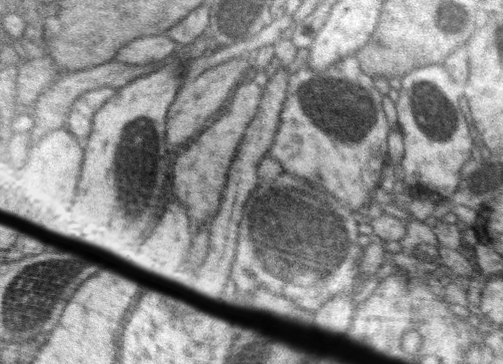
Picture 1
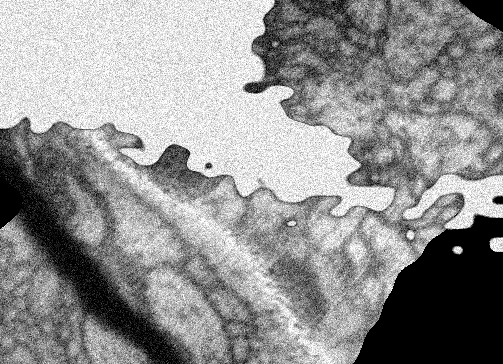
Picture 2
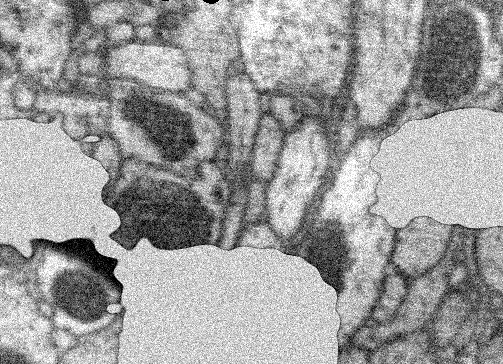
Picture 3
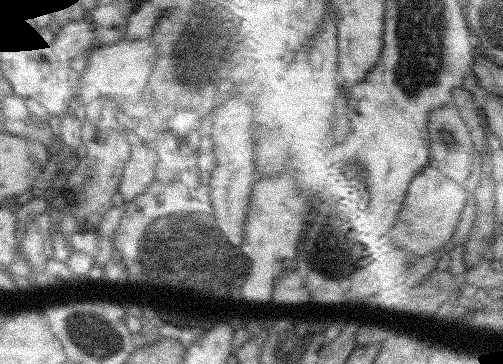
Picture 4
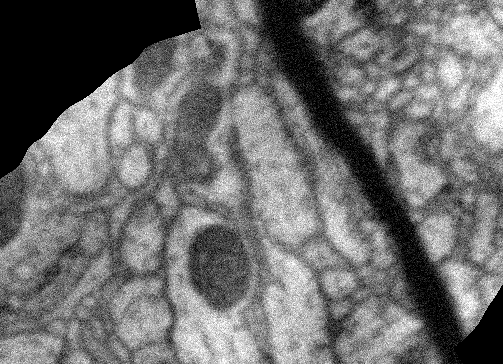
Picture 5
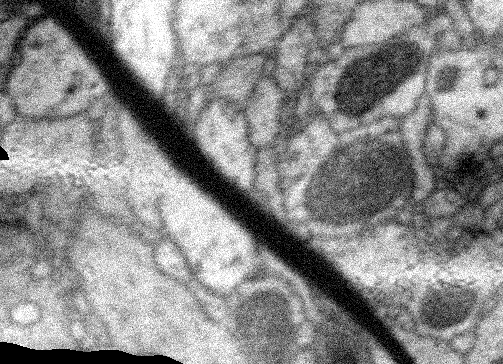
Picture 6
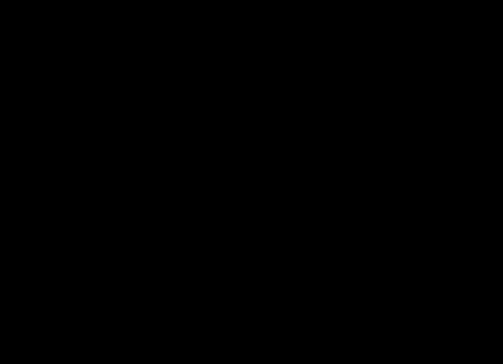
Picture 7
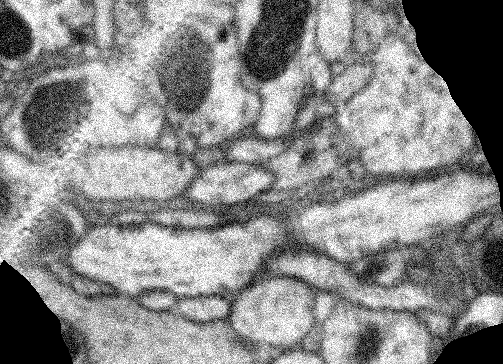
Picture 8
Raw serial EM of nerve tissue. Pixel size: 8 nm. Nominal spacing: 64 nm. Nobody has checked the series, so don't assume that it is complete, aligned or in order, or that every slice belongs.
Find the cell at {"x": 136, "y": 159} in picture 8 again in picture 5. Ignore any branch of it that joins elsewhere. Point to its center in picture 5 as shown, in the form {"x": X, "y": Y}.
{"x": 270, "y": 176}

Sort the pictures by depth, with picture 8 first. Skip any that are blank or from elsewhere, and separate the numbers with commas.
8, 6, 3, 1, 2, 4, 5

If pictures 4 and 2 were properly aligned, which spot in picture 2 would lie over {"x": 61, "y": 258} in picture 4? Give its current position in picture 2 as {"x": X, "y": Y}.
{"x": 307, "y": 45}

